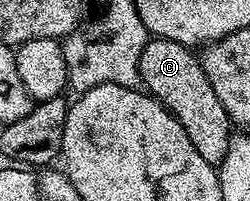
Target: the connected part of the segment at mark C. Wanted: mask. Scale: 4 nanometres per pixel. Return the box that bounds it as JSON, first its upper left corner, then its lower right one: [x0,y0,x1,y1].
[139,37,233,166]

